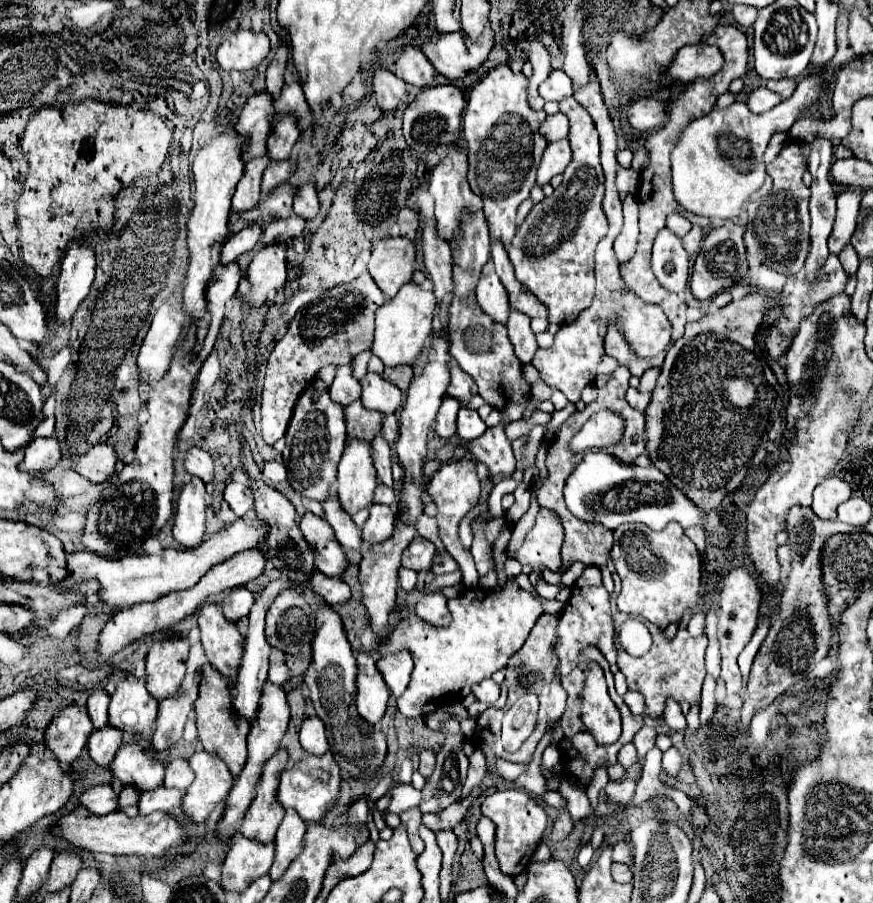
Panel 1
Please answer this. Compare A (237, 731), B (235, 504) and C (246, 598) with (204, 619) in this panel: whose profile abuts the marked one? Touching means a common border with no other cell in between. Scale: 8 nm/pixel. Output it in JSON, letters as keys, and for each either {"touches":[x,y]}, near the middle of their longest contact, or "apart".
{"A":{"touches":[220,672]},"B":"apart","C":{"touches":[225,615]}}

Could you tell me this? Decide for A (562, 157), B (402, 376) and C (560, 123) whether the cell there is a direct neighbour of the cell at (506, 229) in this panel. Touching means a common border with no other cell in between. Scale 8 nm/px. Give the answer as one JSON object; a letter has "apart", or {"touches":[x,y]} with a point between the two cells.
{"A":{"touches":[540,162]},"B":"apart","C":{"touches":[540,132]}}

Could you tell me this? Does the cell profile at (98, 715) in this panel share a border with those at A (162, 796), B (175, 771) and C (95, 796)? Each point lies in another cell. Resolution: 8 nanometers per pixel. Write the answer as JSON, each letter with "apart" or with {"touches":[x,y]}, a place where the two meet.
{"A":"apart","B":"apart","C":"apart"}

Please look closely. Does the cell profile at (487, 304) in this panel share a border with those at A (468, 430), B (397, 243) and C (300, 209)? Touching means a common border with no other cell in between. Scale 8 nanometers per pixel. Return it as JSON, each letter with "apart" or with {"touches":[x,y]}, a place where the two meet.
{"A":"apart","B":"apart","C":"apart"}

